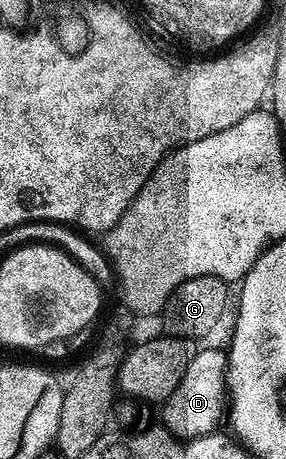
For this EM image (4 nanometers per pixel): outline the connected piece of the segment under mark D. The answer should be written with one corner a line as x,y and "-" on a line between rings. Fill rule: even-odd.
201,349
194,352
186,374
175,391
163,401
164,428
178,439
202,437
214,432
227,417
227,353
221,349

